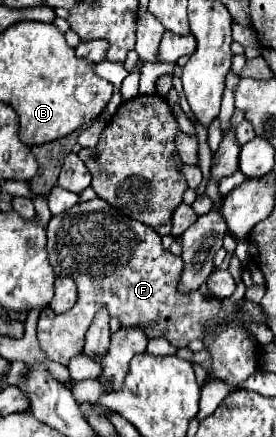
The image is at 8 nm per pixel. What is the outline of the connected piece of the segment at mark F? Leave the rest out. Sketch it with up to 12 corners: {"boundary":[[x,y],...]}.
{"boundary":[[95,197],[49,225],[49,261],[77,303],[41,313],[67,365],[99,309],[175,347],[219,323],[181,295],[183,261]]}

